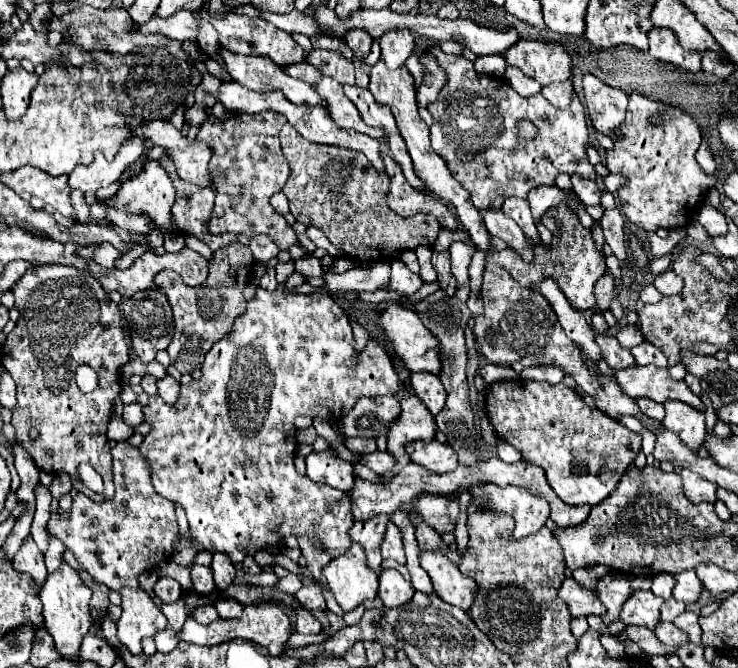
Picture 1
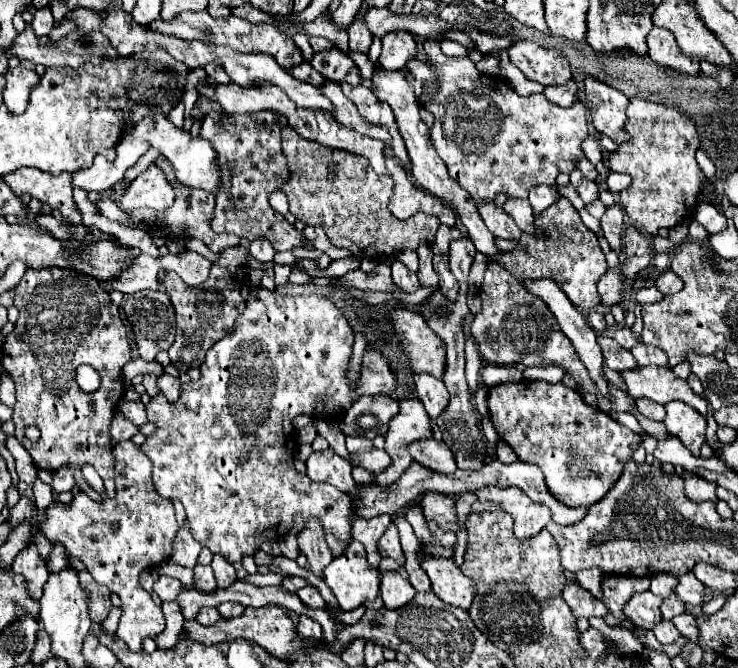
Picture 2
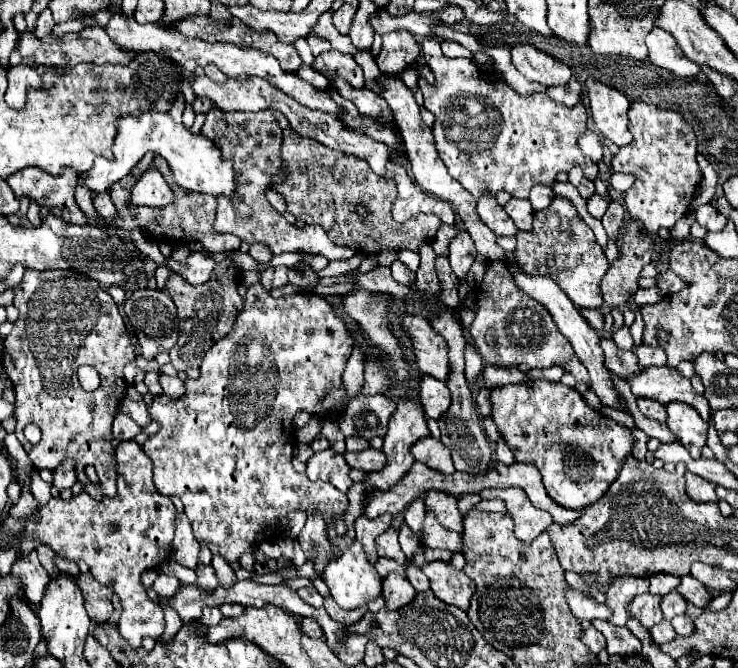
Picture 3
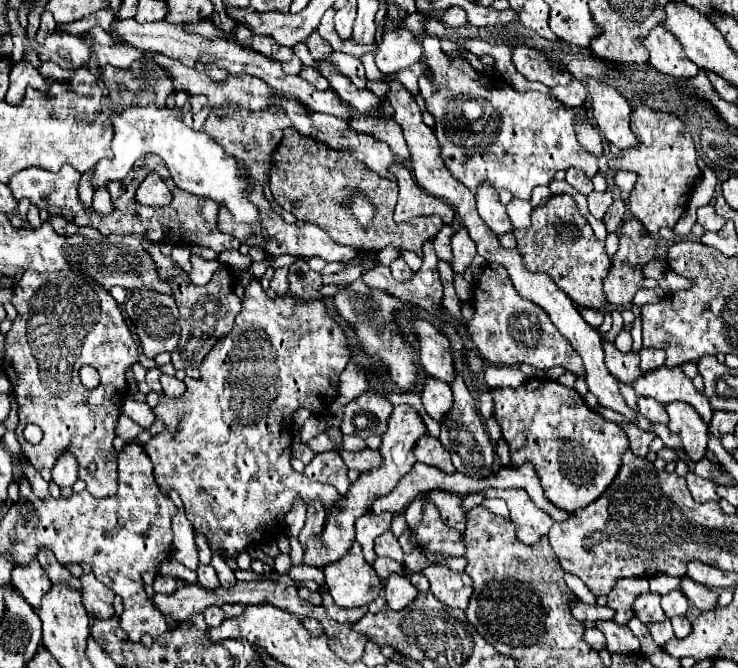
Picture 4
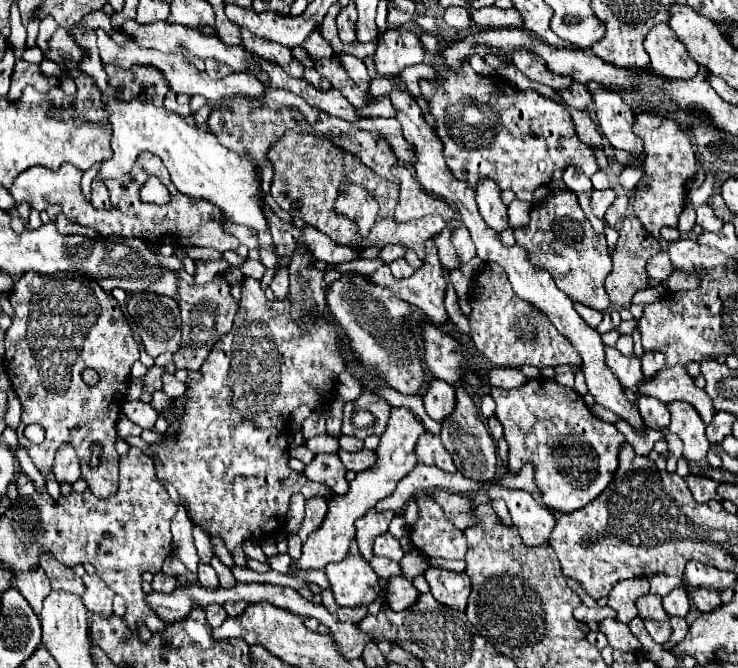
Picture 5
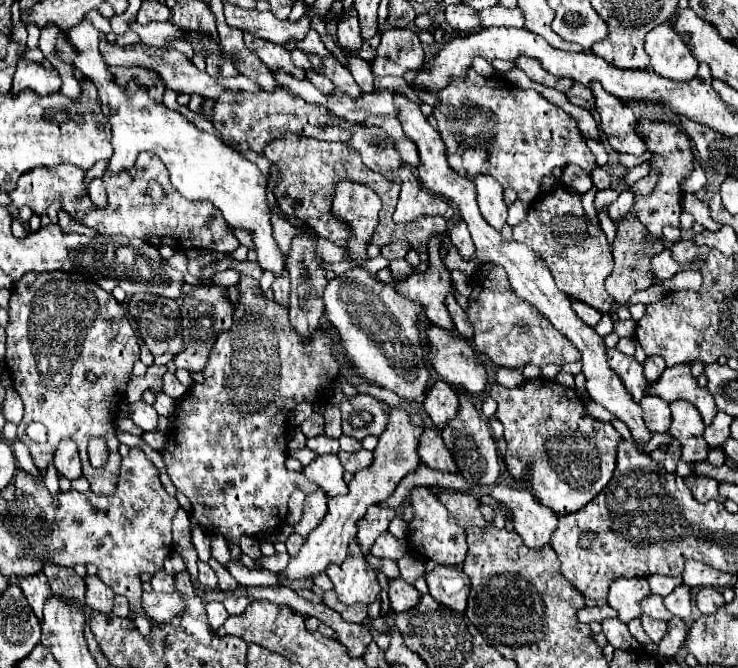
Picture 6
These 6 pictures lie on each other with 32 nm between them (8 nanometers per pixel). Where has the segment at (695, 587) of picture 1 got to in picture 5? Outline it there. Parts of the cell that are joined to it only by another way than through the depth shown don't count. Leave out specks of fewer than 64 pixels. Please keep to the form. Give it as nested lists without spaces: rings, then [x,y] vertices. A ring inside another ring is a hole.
[[[684,584],[684,588],[692,594],[694,606],[700,612],[712,612],[722,604],[720,602],[720,592],[716,592],[712,588],[690,588],[690,584]]]

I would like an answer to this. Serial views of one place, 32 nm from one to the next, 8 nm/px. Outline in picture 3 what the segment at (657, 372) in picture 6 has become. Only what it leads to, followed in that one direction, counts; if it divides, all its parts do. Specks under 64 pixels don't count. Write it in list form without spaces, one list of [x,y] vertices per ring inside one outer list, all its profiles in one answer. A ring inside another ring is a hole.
[[[640,346],[634,348],[634,354],[640,360],[640,368],[648,368],[648,366],[664,366],[666,364],[666,354],[662,352],[662,348],[650,348],[650,346]]]

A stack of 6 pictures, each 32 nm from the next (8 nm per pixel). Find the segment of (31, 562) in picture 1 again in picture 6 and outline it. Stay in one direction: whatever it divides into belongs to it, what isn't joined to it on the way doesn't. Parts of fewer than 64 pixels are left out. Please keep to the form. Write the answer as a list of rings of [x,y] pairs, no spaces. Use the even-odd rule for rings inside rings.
[[[40,572],[38,576],[20,580],[20,588],[22,588],[22,592],[24,592],[30,608],[38,616],[38,620],[42,620],[42,608],[44,608],[46,600],[50,598],[50,586],[48,586],[46,576]]]

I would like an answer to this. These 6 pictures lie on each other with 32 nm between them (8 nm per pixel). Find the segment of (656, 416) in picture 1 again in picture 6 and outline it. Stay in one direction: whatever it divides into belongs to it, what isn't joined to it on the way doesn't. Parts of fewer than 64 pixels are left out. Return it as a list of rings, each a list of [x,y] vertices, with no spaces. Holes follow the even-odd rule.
[[[646,394],[642,400],[642,410],[644,410],[644,420],[646,420],[646,426],[652,430],[652,432],[668,432],[670,428],[670,408],[668,408],[668,402],[664,402],[662,398],[658,396],[652,396],[652,394]]]

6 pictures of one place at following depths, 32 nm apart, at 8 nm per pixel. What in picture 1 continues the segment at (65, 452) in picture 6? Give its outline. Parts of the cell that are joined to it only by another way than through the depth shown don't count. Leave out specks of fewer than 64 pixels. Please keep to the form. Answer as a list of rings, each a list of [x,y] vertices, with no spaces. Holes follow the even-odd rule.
[[[58,472],[48,488],[50,488],[52,498],[60,498],[62,494],[70,492],[70,490],[72,490],[72,478],[70,478],[70,474],[66,474],[66,472]]]

